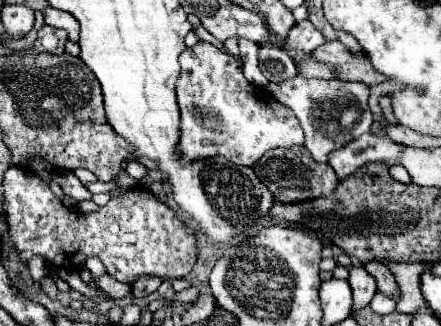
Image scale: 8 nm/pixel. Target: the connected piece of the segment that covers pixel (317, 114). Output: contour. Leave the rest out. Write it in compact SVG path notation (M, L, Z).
M295 76L293 80L283 80L281 84L269 84L267 88L279 102L283 102L295 112L305 132L305 148L319 164L327 164L329 154L333 150L343 148L347 142L359 138L371 128L373 116L367 106L369 86L363 86L359 82L307 80Z

